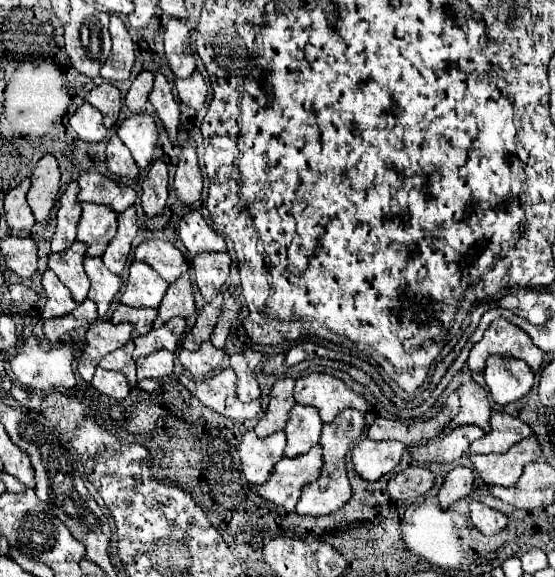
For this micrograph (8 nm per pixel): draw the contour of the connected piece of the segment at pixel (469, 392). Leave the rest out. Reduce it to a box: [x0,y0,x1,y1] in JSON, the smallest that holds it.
[444,379,492,435]

